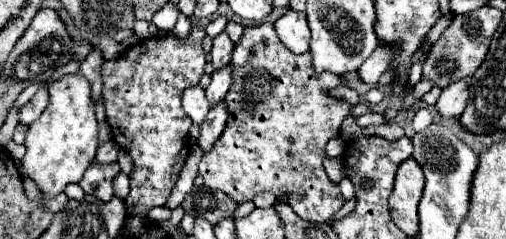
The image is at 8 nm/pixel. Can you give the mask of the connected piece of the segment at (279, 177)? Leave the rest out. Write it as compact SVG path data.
M261 23L257 27L247 27L241 41L235 45L233 59L233 83L225 97L229 107L229 119L225 131L213 145L213 149L203 155L199 163L199 175L209 189L219 189L229 195L237 205L251 201L257 193L269 191L285 201L293 211L311 223L329 223L331 217L341 209L343 197L339 187L333 185L323 169L325 145L329 139L339 135L343 119L351 113L347 101L331 97L331 89L341 85L341 79L333 73L317 75L313 71L311 53L295 55L277 37L273 23Z

